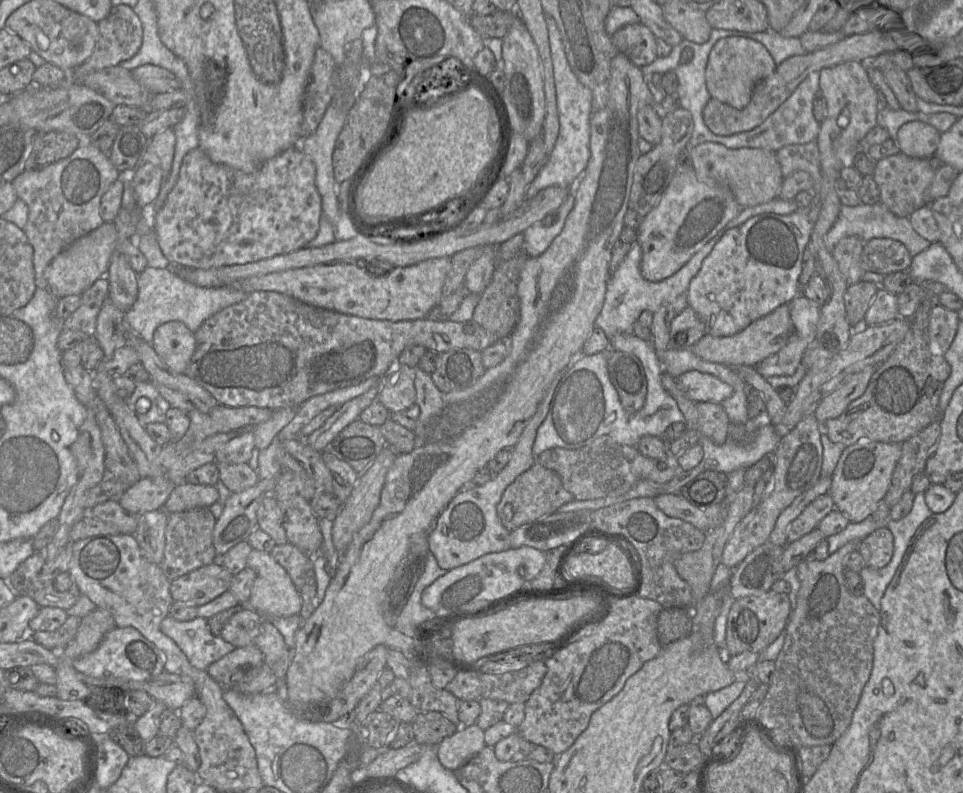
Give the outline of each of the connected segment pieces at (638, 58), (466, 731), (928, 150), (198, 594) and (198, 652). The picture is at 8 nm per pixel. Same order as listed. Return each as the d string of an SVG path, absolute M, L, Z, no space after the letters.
M641 23L620 28L611 39L618 52L625 54L639 68L657 58L656 37Z
M476 724L458 729L437 746L437 756L448 770L455 771L465 765L485 747L485 732Z
M912 121L900 127L897 145L900 152L913 158L928 159L938 148L941 133L923 121Z
M216 560L172 580L170 593L175 602L198 607L228 591L233 576Z
M168 615L161 621L160 629L178 645L190 664L199 670L206 671L212 663L236 648L220 636L214 636L207 619L200 616L179 621Z

